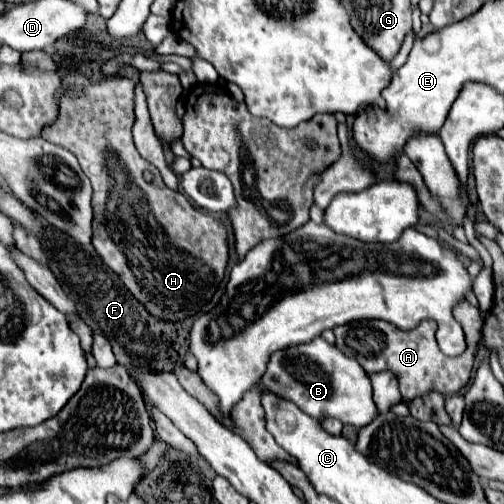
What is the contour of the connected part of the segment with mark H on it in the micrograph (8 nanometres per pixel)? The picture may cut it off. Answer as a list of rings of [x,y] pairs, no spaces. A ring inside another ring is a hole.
[[[77,71],[63,75],[65,87],[81,87],[83,95],[67,93],[59,101],[59,119],[53,127],[43,131],[43,139],[71,151],[93,185],[93,239],[97,253],[109,269],[113,269],[123,285],[151,311],[151,315],[165,321],[181,321],[195,315],[207,299],[211,301],[219,283],[225,277],[229,261],[229,235],[225,225],[213,215],[197,209],[179,191],[171,191],[165,183],[161,185],[159,171],[145,161],[133,145],[131,127],[135,123],[133,113],[133,87],[135,83],[127,77],[107,75],[91,79]],[[143,171],[153,173],[153,183],[143,179]]]

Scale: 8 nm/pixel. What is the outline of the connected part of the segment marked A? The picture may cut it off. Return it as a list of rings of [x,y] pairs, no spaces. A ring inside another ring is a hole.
[[[467,301],[459,303],[459,307],[455,307],[453,317],[461,323],[463,333],[465,333],[465,341],[467,341],[467,349],[457,357],[447,357],[439,349],[437,339],[435,339],[435,331],[437,331],[435,321],[423,321],[423,323],[419,323],[419,327],[415,327],[411,331],[397,329],[395,325],[391,325],[387,321],[379,321],[379,319],[353,321],[353,323],[347,323],[343,327],[333,329],[333,333],[337,337],[335,345],[343,351],[343,355],[355,359],[367,373],[391,371],[399,381],[399,389],[401,389],[403,399],[415,399],[415,397],[425,395],[433,389],[443,393],[445,397],[449,397],[457,391],[461,391],[471,377],[473,355],[475,355],[477,343],[481,339],[481,327],[483,327],[481,311]]]

